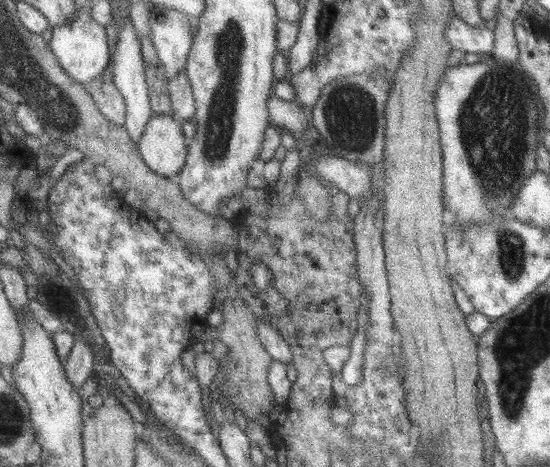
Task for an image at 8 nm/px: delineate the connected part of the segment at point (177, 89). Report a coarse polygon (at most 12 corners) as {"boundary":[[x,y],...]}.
{"boundary":[[187,69],[169,80],[181,123],[195,118],[197,104]]}

